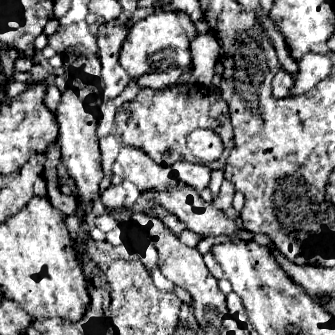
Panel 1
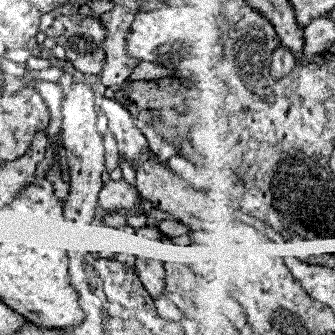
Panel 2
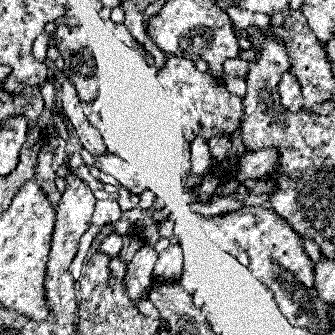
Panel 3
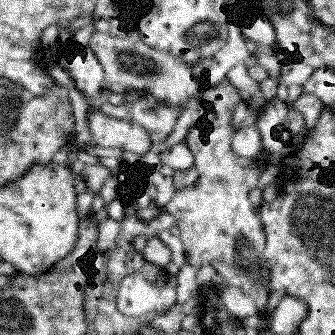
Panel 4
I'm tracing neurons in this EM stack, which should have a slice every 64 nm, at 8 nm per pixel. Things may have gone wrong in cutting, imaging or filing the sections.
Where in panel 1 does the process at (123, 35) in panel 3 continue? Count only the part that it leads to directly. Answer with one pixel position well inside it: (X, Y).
(79, 50)

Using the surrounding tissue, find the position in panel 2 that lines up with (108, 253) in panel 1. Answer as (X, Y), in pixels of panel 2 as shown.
(108, 269)

